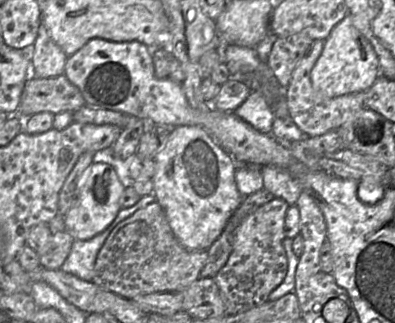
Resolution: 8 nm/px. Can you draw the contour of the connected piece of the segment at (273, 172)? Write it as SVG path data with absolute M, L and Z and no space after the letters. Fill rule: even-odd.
M271 165L262 167L263 189L269 191L274 198L281 198L290 206L294 205L303 191L299 181L285 169Z

